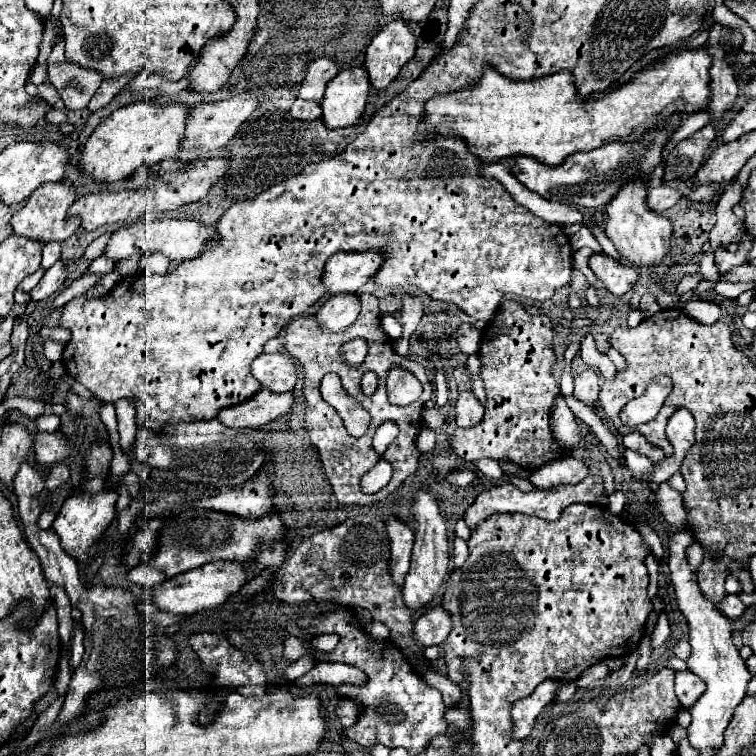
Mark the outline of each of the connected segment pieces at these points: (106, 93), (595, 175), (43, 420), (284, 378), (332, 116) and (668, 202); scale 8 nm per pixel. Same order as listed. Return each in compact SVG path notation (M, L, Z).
M128 74L120 76L119 78L110 78L108 80L103 80L103 84L97 88L97 92L93 94L91 102L89 102L89 112L95 112L99 110L101 106L109 104L113 100L113 96L117 96L117 92L121 90L128 82L133 79L134 74Z
M683 112L671 114L669 118L659 120L655 128L649 128L637 142L609 142L591 152L571 154L559 166L547 166L535 158L517 156L515 160L509 162L509 170L529 190L541 194L547 200L599 210L607 202L611 202L617 196L617 192L621 192L623 186L627 186L627 182L633 182L637 178L647 178L653 174L653 170L661 164L661 154L665 144L671 140L673 132L683 124L683 120L685 120Z
M51 414L51 416L39 416L37 418L37 428L39 430L43 430L43 432L55 432L55 430L59 430L59 416L55 416L55 414Z
M261 354L251 364L251 374L271 392L291 392L297 384L295 360L287 354Z
M363 66L339 72L327 84L325 96L321 100L325 128L337 130L353 126L365 110L367 94L369 94L369 84Z
M659 186L659 188L653 188L647 196L647 206L653 210L653 212L663 212L667 208L671 208L677 200L681 198L681 192L675 190L675 188L667 188L667 186Z

